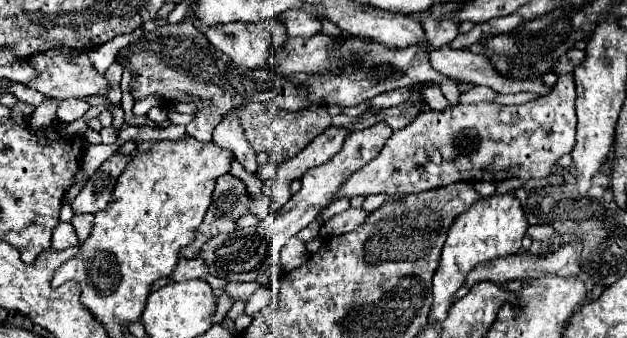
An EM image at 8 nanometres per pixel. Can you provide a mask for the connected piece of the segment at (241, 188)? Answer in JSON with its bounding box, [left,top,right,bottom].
[179,175,249,259]

